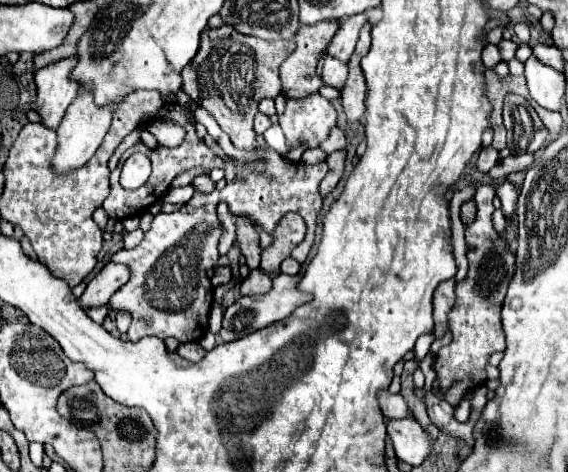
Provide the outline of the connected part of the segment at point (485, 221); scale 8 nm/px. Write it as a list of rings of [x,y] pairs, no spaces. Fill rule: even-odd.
[[[481,185],[475,193],[477,203],[477,219],[467,225],[465,241],[467,241],[467,259],[469,273],[463,281],[455,285],[455,305],[449,311],[449,329],[453,333],[453,341],[447,347],[441,347],[435,357],[435,371],[441,381],[441,393],[445,399],[457,407],[467,391],[475,389],[485,381],[483,369],[489,361],[489,355],[505,349],[505,333],[501,325],[501,307],[507,293],[507,287],[515,273],[515,255],[507,249],[499,233],[493,229],[491,215],[495,185]]]

